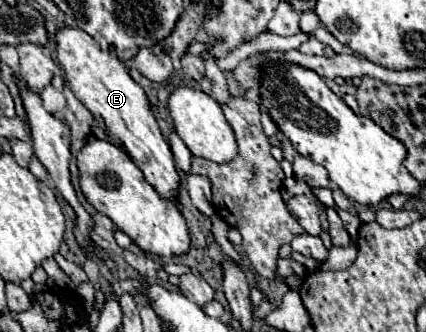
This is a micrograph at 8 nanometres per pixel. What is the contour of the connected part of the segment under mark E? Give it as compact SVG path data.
M80 28L58 30L56 44L58 44L58 60L66 70L68 84L74 96L94 116L100 114L104 118L108 134L122 142L124 150L130 154L134 164L142 170L148 184L152 184L164 200L176 198L182 184L182 172L176 166L174 154L160 132L160 126L150 110L150 102L142 86L132 80L126 66L116 56L102 52L96 40Z

